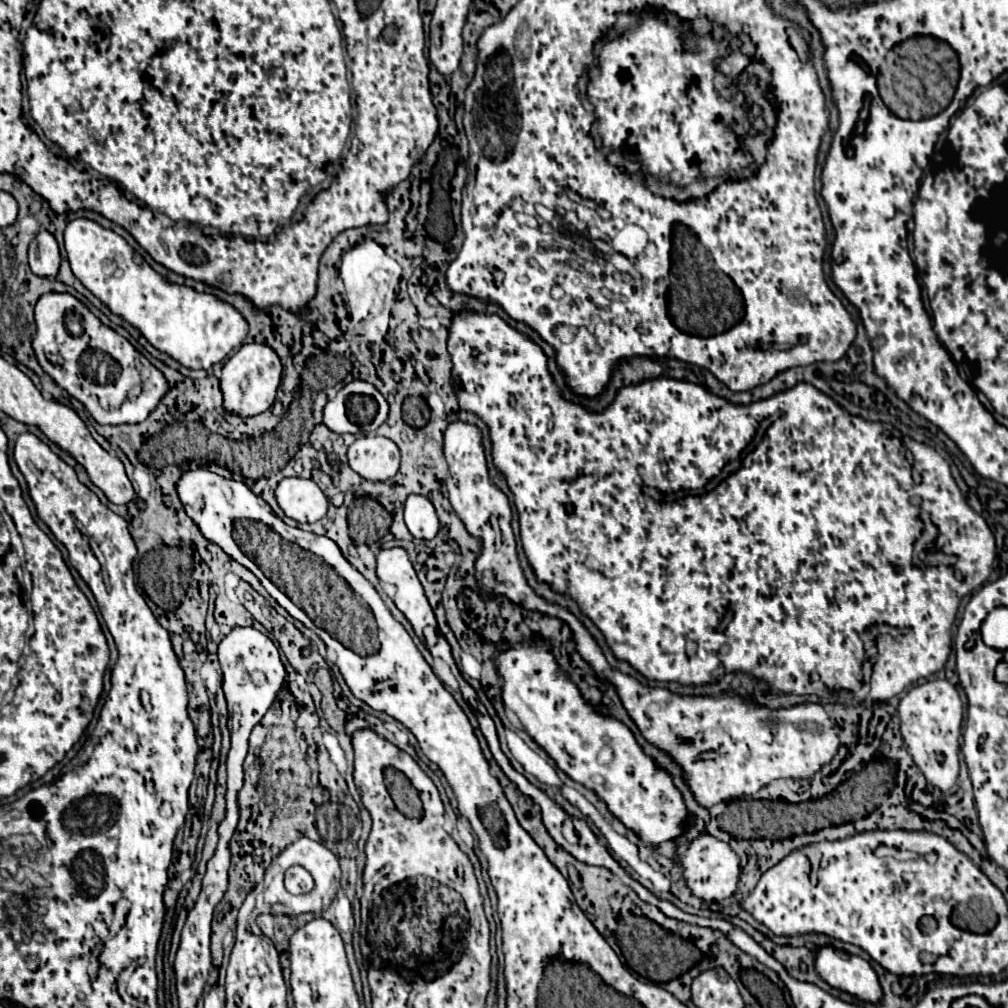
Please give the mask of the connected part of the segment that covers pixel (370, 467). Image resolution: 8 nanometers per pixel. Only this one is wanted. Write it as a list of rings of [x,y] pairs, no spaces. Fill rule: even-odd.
[[[362,435],[348,447],[350,467],[368,481],[386,481],[400,467],[400,451],[394,441],[380,435]]]

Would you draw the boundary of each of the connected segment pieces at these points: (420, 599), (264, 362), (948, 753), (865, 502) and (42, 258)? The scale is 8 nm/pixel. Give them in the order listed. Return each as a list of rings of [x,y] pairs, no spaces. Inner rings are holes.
[[[400,547],[382,549],[376,557],[376,575],[380,581],[392,583],[396,587],[394,605],[410,621],[414,633],[423,636],[426,625],[437,626],[436,617],[424,589],[416,577],[416,571],[408,559],[408,553]]]
[[[262,343],[242,345],[222,367],[220,387],[224,393],[224,409],[228,409],[228,413],[244,413],[248,417],[270,409],[270,405],[276,399],[280,377],[282,363],[272,347]]]
[[[946,679],[926,681],[922,685],[912,687],[902,697],[898,707],[900,731],[904,737],[904,743],[908,745],[910,755],[914,757],[916,765],[920,767],[928,783],[943,792],[957,785],[962,713],[964,713],[964,707],[958,697],[958,691]]]
[[[454,313],[448,325],[448,353],[452,357],[452,385],[456,381],[454,389],[458,395],[460,409],[474,413],[490,429],[492,461],[514,495],[522,547],[538,583],[548,583],[550,589],[556,593],[560,593],[562,587],[562,593],[568,593],[580,605],[580,611],[602,631],[614,657],[618,661],[628,661],[646,679],[678,681],[680,685],[706,685],[714,683],[714,679],[708,677],[710,671],[718,671],[720,675],[740,671],[758,681],[754,689],[760,689],[766,699],[786,695],[822,695],[830,701],[837,698],[850,705],[858,702],[853,699],[859,691],[858,687],[870,687],[871,675],[872,693],[876,693],[876,701],[888,701],[890,697],[908,689],[918,679],[928,677],[944,667],[952,645],[950,629],[956,619],[960,601],[964,595],[972,593],[988,579],[996,557],[996,543],[984,517],[978,515],[962,497],[950,473],[950,465],[932,447],[920,445],[918,441],[910,439],[908,435],[902,435],[892,427],[880,427],[878,421],[866,421],[858,415],[846,413],[832,397],[808,383],[796,383],[792,389],[784,389],[772,397],[758,399],[750,405],[732,405],[730,401],[710,393],[702,385],[670,377],[650,377],[642,379],[638,385],[620,387],[616,391],[614,403],[610,403],[604,411],[594,413],[562,397],[560,387],[548,371],[548,357],[540,349],[540,345],[536,345],[528,335],[510,327],[502,317],[488,313]],[[774,413],[778,415],[778,419],[764,431],[760,443],[744,457],[744,467],[730,473],[706,495],[686,493],[702,489],[712,477],[716,477],[722,471],[726,461],[730,461],[732,457],[739,457],[742,449],[752,445],[760,421],[768,419]],[[907,449],[914,457],[914,469],[922,475],[920,499],[924,501],[926,511],[930,511],[932,521],[940,531],[938,547],[944,553],[960,557],[956,565],[940,563],[936,567],[928,567],[926,559],[922,555],[916,557],[914,553],[914,545],[922,532],[923,523],[919,518],[919,506],[910,503],[912,495],[916,495],[917,485],[912,479],[912,467],[905,457]],[[808,613],[820,613],[820,625],[812,625],[812,643],[808,643],[808,629],[804,629],[804,625],[808,625]],[[866,633],[874,633],[878,637],[878,653],[877,647],[874,646],[874,638],[867,639],[869,642],[873,641],[873,649],[864,649],[862,635]]]
[[[42,229],[28,249],[28,265],[40,277],[56,277],[60,267],[60,251],[52,233]]]

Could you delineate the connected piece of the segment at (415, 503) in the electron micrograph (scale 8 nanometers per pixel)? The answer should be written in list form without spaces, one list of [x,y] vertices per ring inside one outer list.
[[[410,495],[404,503],[406,527],[416,539],[434,539],[440,523],[434,511],[434,505],[422,495]]]

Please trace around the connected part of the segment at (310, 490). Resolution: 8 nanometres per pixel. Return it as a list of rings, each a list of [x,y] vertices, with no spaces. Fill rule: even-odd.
[[[302,477],[282,479],[276,487],[276,501],[280,509],[298,523],[314,523],[328,511],[328,499],[322,489]]]

